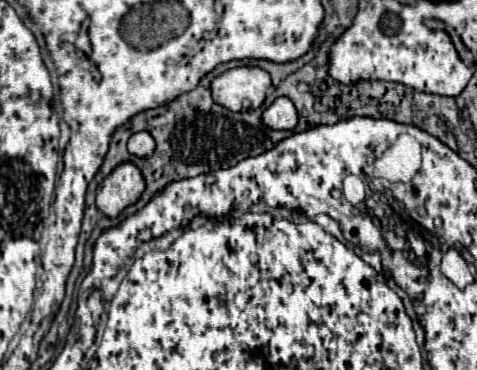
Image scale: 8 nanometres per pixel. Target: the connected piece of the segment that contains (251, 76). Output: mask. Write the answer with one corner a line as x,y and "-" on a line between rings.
236,67
228,69
212,81
212,97
218,105
246,113
262,107
266,93
272,87
270,75
260,67

